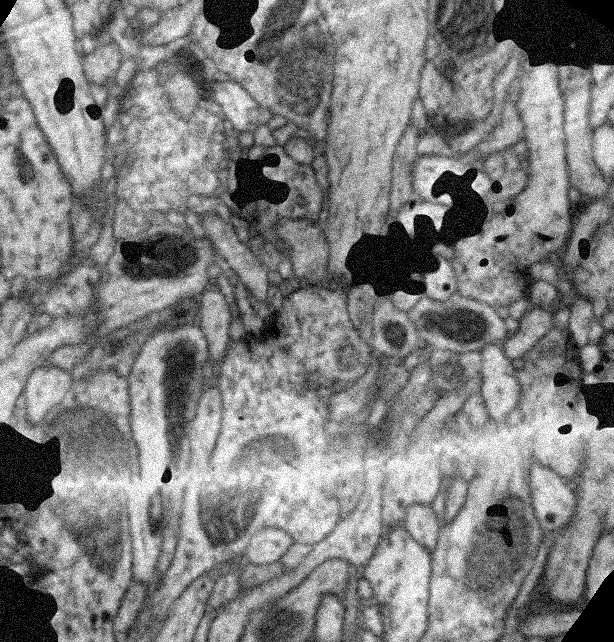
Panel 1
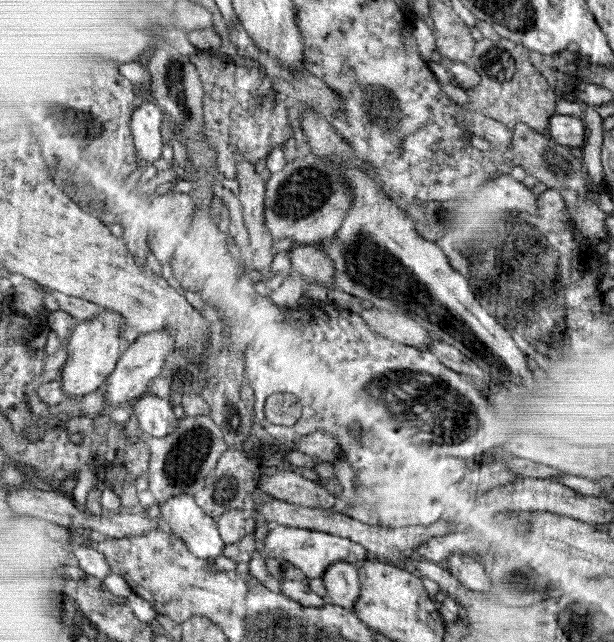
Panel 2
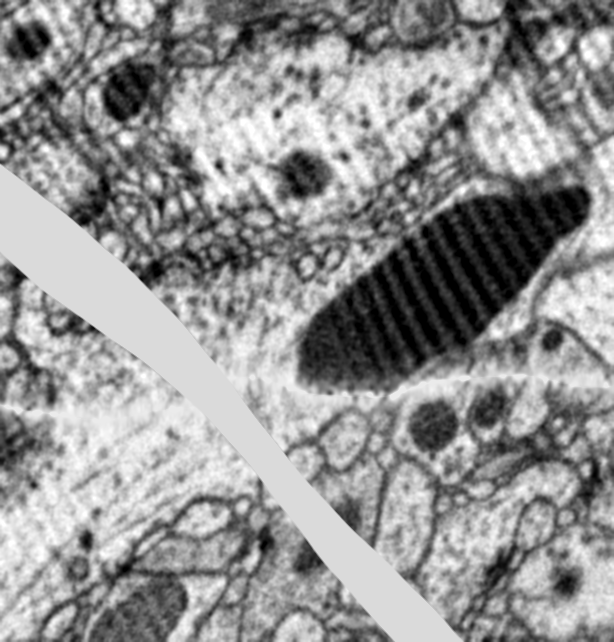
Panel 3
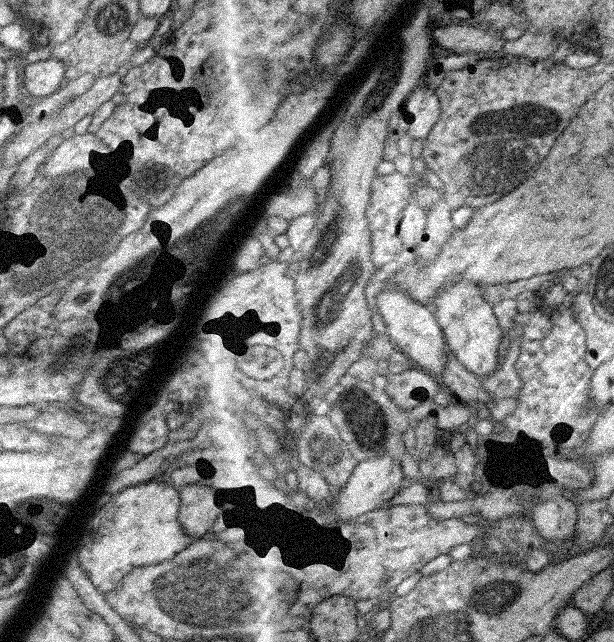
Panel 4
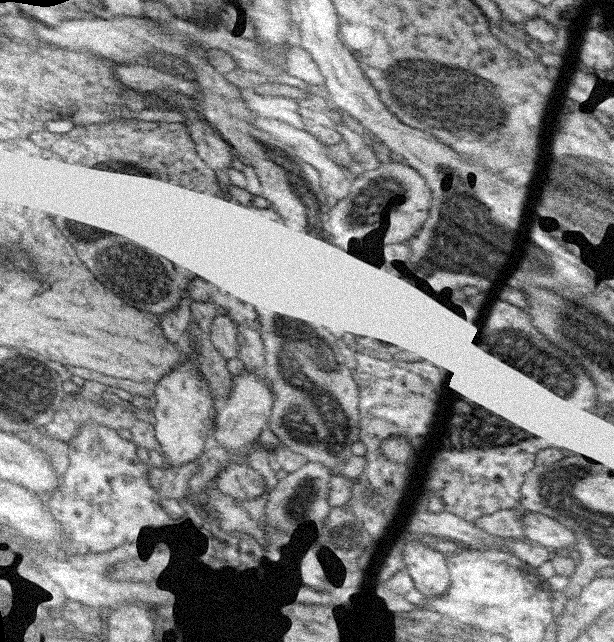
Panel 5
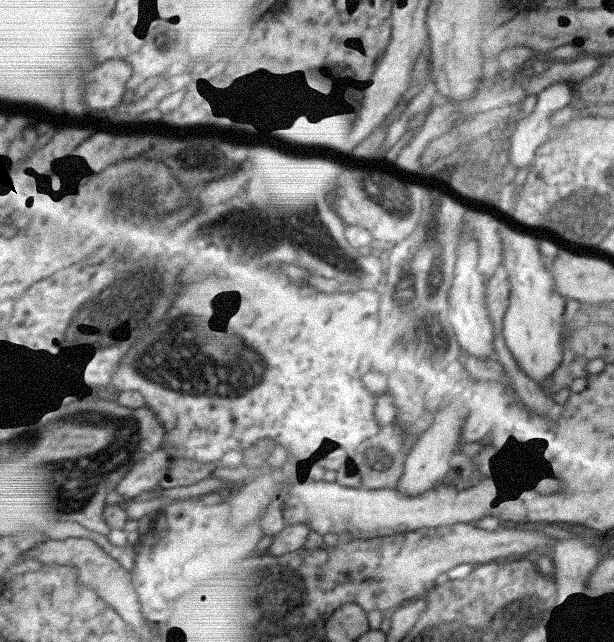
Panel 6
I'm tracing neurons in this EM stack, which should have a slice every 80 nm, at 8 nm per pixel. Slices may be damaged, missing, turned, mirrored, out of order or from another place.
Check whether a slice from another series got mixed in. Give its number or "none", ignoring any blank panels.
3

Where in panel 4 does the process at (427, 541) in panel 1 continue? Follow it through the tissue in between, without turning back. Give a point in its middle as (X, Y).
(196, 503)

